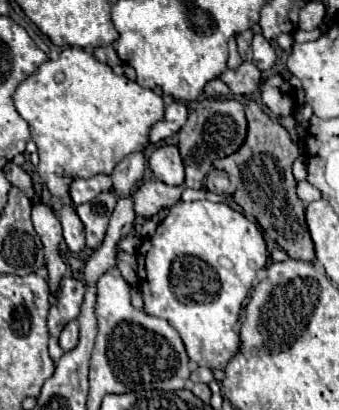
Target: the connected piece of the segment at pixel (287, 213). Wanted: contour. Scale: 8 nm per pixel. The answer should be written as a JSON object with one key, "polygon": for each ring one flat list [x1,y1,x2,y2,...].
{"polygon":[[255,100,247,102,245,112,249,122,245,144,235,154,215,160,213,166,237,178,237,190,233,192,233,200,247,214,255,216,255,220,269,238,273,238,291,258,315,262,313,240,305,224,305,206,295,194,297,182,291,174,291,164,299,156,299,146,291,142,289,132,277,120,269,118,267,110]]}

